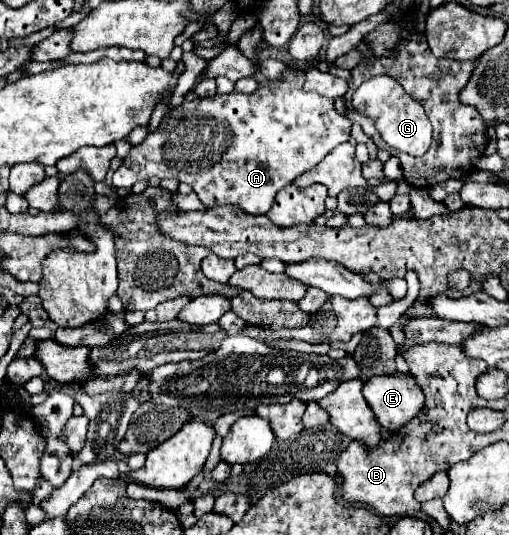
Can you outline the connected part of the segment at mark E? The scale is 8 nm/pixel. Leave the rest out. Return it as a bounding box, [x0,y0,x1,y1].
[363,372,423,432]

